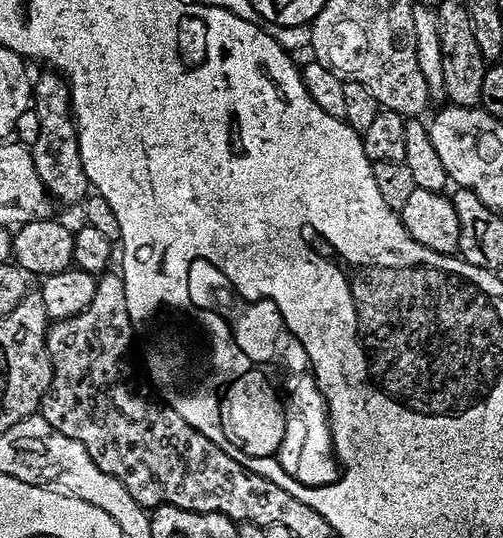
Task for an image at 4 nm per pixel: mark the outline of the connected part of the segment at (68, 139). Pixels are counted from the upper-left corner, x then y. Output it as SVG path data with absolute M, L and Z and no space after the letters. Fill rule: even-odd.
M55 71L44 72L48 73L37 76L34 81L34 110L38 115L39 132L38 141L30 147L32 162L49 197L72 205L75 201L83 202L89 196L90 186L86 171L82 167L76 120L72 117L70 85L61 74Z

